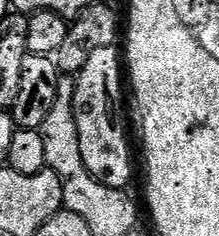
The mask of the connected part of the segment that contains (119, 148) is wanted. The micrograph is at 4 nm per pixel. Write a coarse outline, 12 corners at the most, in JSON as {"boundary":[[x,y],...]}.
{"boundary":[[106,47],[79,68],[81,157],[107,187],[131,179],[125,71]]}

